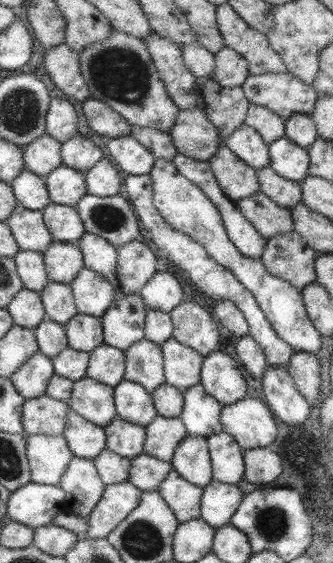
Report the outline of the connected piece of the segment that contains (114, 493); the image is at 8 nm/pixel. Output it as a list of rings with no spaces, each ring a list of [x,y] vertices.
[[[130,480],[125,482],[117,482],[112,485],[106,485],[102,500],[92,510],[88,517],[90,524],[89,530],[86,532],[86,538],[105,538],[115,530],[135,509],[138,508],[139,503],[142,501],[143,491],[135,486]]]

